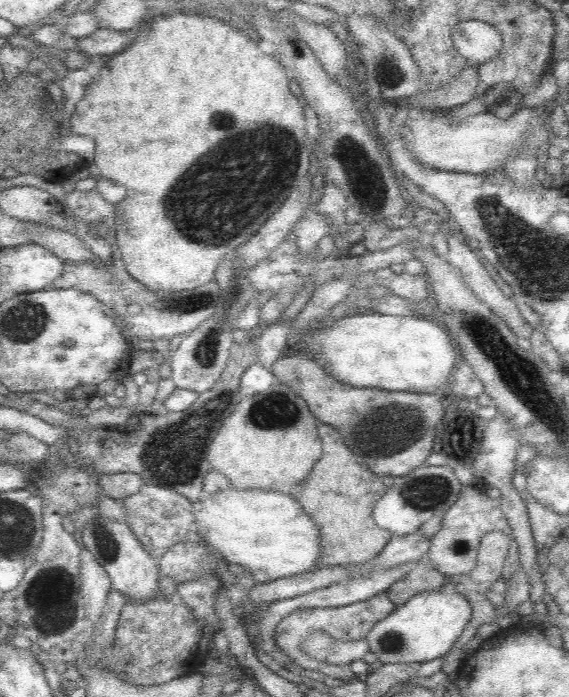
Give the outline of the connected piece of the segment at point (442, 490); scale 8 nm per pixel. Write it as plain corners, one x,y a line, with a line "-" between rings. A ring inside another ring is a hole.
422,464
410,474
394,480
394,486
390,486
390,490
387,490
374,508
374,522
380,528
390,531
392,535
404,536
418,533
420,526
426,520
430,520
434,514
448,513
448,510
457,502
463,488
455,474
446,470
444,466

